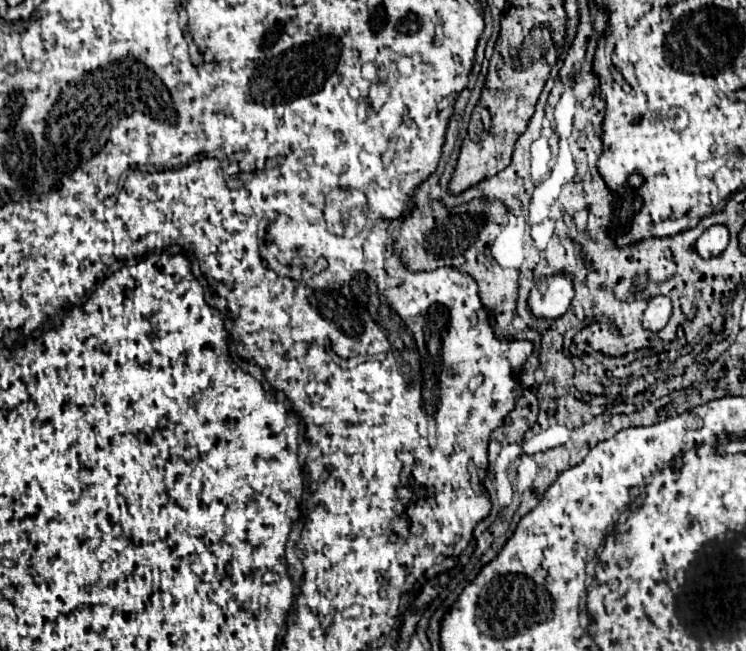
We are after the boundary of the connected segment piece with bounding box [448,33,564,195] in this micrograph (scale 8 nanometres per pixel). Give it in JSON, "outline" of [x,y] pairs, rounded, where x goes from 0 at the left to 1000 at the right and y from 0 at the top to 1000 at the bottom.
{"outline":[[[737,51],[737,60],[732,60],[737,66],[727,66],[727,63],[729,60],[721,60],[721,66],[694,66],[694,60],[692,63],[670,60],[665,66],[662,81],[657,88],[651,131],[646,137],[643,158],[641,158],[643,167],[651,167],[657,174],[657,195],[646,195],[646,189],[641,189],[643,177],[635,174],[638,186],[630,192],[627,207],[622,210],[614,253],[601,284],[606,300],[617,300],[617,293],[625,293],[627,287],[635,287],[649,275],[657,275],[660,269],[681,257],[689,220],[705,201],[705,192],[716,174],[716,161],[735,121],[735,112],[740,100],[748,94],[756,54]]]}

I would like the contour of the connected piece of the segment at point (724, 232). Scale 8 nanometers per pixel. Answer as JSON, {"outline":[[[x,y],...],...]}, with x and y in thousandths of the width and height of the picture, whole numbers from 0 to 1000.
{"outline":[[[957,346],[946,352],[933,370],[933,386],[941,398],[965,392],[976,379],[976,352],[971,346]]]}

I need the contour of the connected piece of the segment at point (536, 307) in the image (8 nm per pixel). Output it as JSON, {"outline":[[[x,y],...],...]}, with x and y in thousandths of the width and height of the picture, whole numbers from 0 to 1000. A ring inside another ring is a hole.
{"outline":[[[761,422],[727,425],[708,456],[708,475],[721,490],[748,490],[761,478],[769,456],[769,438]]]}

